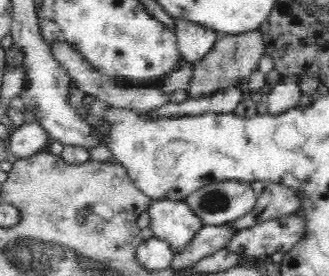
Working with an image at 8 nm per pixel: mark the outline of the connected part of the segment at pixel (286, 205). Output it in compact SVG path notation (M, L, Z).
M268 184L251 213L237 219L228 228L236 233L240 230L250 229L258 222L272 221L292 214L296 215L298 209L300 209L300 198L292 190L288 190L284 186Z

